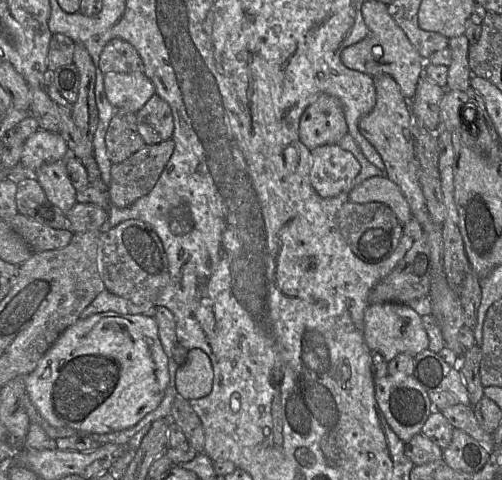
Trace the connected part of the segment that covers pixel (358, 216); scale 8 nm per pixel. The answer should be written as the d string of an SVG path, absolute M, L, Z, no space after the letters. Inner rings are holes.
M347 201L336 213L336 224L352 252L366 263L378 263L388 258L396 249L403 225L391 208L380 202L354 203Z

